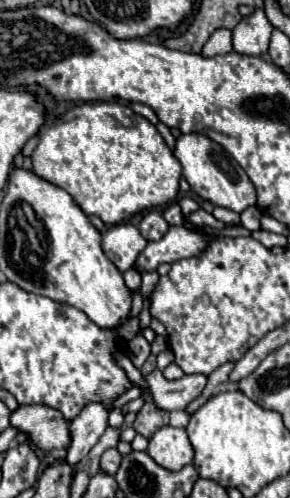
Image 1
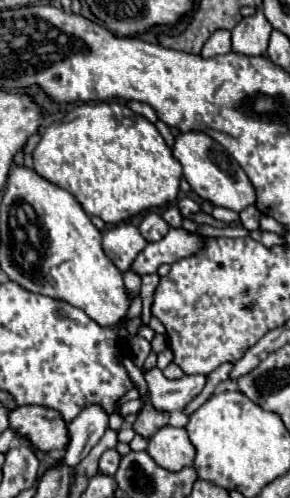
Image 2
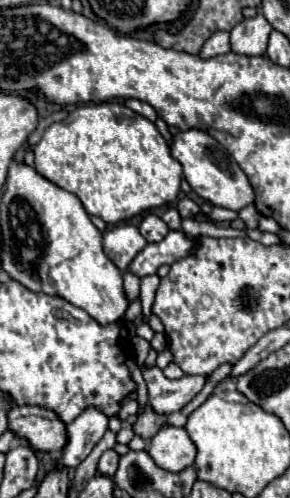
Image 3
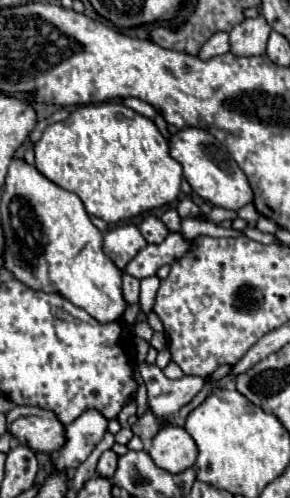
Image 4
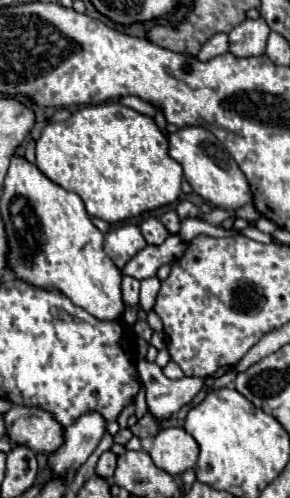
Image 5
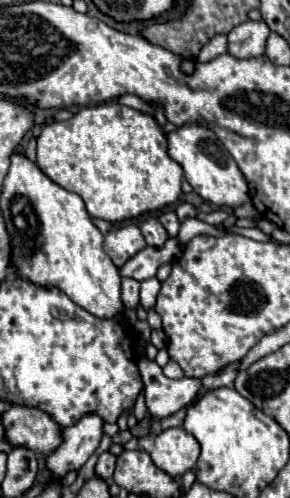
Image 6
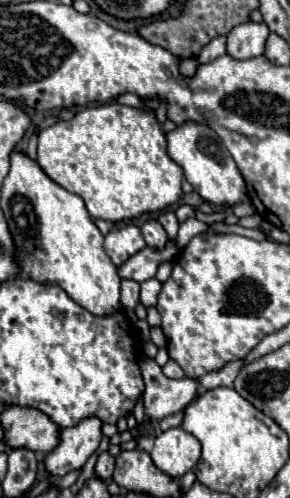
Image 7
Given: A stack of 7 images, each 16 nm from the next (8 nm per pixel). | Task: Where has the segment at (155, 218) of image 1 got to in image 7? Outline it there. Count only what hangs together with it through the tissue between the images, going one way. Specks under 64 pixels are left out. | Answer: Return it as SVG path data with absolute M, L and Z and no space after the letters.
M148 220L144 226L142 226L142 234L144 234L144 240L146 244L152 248L152 250L164 250L166 242L168 242L168 236L164 232L164 228L160 228L160 224L156 220Z

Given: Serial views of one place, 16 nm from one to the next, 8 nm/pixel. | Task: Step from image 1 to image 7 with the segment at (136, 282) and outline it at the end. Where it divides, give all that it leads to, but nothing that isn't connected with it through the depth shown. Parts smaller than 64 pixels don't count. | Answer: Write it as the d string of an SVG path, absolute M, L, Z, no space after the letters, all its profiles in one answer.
M133 280L121 281L121 294L120 301L122 306L128 310L132 311L137 306L140 300L140 284L134 282Z

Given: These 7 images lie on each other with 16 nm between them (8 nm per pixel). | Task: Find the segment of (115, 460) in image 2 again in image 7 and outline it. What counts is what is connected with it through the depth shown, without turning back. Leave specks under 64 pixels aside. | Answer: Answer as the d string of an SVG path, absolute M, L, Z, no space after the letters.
M102 452L98 456L96 466L94 466L96 478L100 478L102 482L110 482L112 480L112 472L114 472L114 456L110 456L108 452Z

